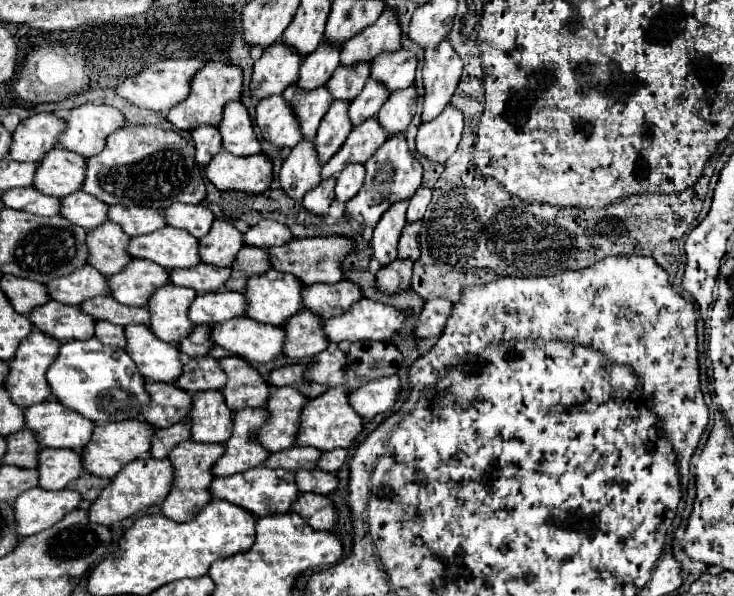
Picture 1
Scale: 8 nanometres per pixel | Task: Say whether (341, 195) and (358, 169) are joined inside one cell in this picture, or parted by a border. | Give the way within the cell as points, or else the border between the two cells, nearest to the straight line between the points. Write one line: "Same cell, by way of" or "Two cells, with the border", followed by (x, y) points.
Same cell, by way of (346, 193), (354, 186)

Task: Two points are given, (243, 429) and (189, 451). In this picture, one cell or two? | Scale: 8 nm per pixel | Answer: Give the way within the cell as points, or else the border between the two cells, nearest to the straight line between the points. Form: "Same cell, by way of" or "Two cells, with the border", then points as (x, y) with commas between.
Two cells, with the border (215, 477), (212, 474), (211, 469), (212, 466), (216, 463), (216, 460), (220, 458), (221, 453), (224, 453), (223, 445)

